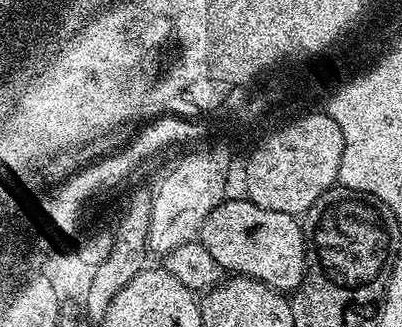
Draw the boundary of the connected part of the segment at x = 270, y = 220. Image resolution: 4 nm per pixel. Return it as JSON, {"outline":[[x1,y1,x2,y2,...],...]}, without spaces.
{"outline":[[248,198,230,199,223,199,208,214,202,223,200,243,227,273,256,278,283,294,293,293,308,267,308,241,299,217,264,210]]}

